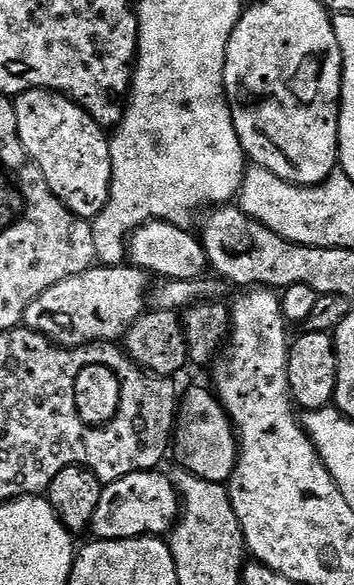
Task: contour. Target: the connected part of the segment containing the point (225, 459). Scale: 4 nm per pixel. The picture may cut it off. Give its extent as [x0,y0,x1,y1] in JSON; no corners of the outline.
[176,385,239,482]

